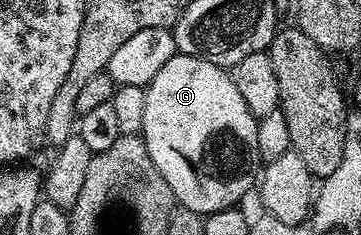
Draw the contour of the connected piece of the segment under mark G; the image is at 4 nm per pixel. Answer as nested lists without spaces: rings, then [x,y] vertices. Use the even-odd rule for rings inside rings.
[[[177,52],[172,59],[168,59],[168,63],[164,63],[164,67],[160,67],[160,71],[156,71],[156,79],[152,79],[149,85],[145,86],[145,91],[144,127],[140,136],[148,147],[148,155],[152,159],[152,163],[156,163],[156,171],[160,171],[160,175],[164,175],[164,183],[168,183],[175,202],[203,215],[235,208],[239,204],[238,200],[249,191],[250,184],[253,181],[255,184],[256,181],[254,161],[256,162],[258,151],[258,144],[256,143],[258,118],[252,115],[252,111],[248,111],[248,103],[244,103],[244,98],[240,96],[240,91],[236,91],[236,83],[232,83],[229,72],[223,66],[213,65],[204,59],[196,59],[192,55],[184,55]]]

